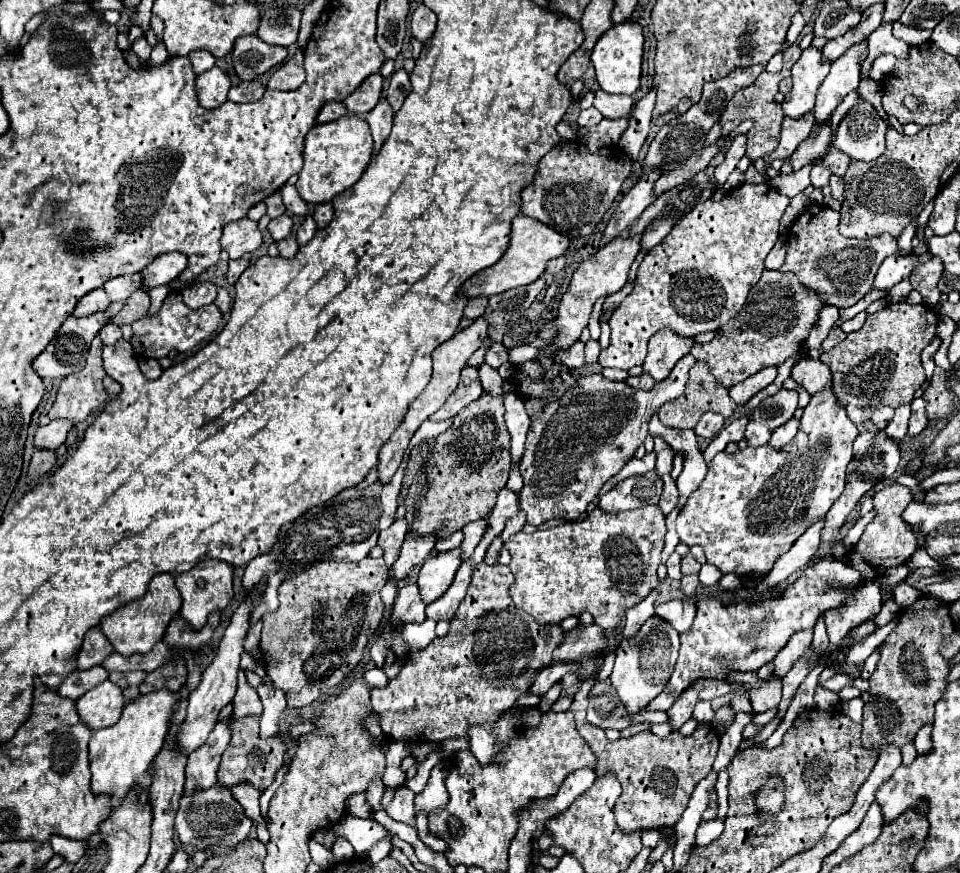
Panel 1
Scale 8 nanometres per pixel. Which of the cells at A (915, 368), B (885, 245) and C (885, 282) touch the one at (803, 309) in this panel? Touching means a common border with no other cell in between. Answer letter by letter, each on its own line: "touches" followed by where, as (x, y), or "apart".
A: apart
B: touches (802, 286)
C: apart

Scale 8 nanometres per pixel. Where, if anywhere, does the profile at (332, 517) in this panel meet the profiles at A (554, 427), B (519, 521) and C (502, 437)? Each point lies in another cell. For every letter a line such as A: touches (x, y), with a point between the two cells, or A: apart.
A: apart
B: apart
C: touches (443, 431)

